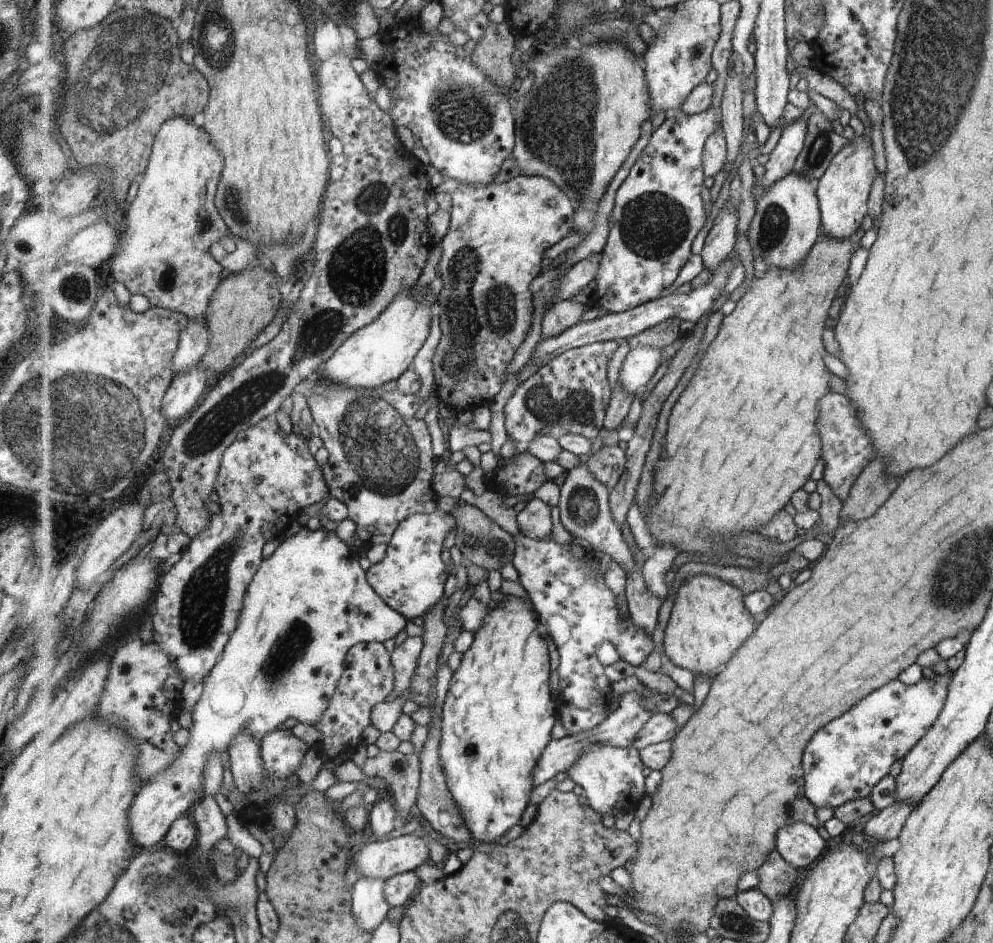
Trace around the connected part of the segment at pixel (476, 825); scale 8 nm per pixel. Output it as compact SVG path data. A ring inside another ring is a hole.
M513 596L508 598L503 606L491 607L490 611L485 616L483 626L475 633L476 639L473 643L473 648L463 655L463 659L459 668L454 672L454 676L450 682L450 689L443 703L442 718L443 718L443 738L441 738L441 760L443 760L443 768L447 774L447 782L451 788L451 794L457 802L457 806L463 810L463 818L469 824L469 830L473 830L473 839L482 843L500 842L503 837L513 826L517 826L521 822L521 816L531 800L531 792L533 792L533 772L536 770L537 763L544 755L545 748L552 742L551 732L553 726L557 724L559 716L559 705L553 701L553 694L549 688L549 680L551 680L551 666L549 666L549 648L541 634L539 634L540 617L536 612L531 600Z

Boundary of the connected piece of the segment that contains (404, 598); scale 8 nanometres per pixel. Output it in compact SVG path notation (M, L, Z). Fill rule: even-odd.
M439 508L434 513L411 515L397 528L391 544L387 545L384 558L367 570L373 588L391 608L397 609L406 619L411 621L419 616L424 617L443 599L445 582L452 571L449 566L439 562L438 554L441 554L443 542L455 526L457 520L451 513L444 513Z

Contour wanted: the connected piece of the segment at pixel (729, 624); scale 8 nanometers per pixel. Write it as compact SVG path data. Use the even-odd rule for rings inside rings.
M707 574L685 579L676 597L665 628L663 650L674 665L687 668L693 675L710 676L713 681L720 666L733 658L759 624L747 608L741 590Z

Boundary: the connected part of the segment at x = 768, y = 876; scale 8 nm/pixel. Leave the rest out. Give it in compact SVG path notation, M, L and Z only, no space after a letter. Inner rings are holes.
M776 848L769 854L767 862L759 869L759 880L761 880L759 890L769 900L777 900L791 892L791 888L797 880L797 870L783 858Z

